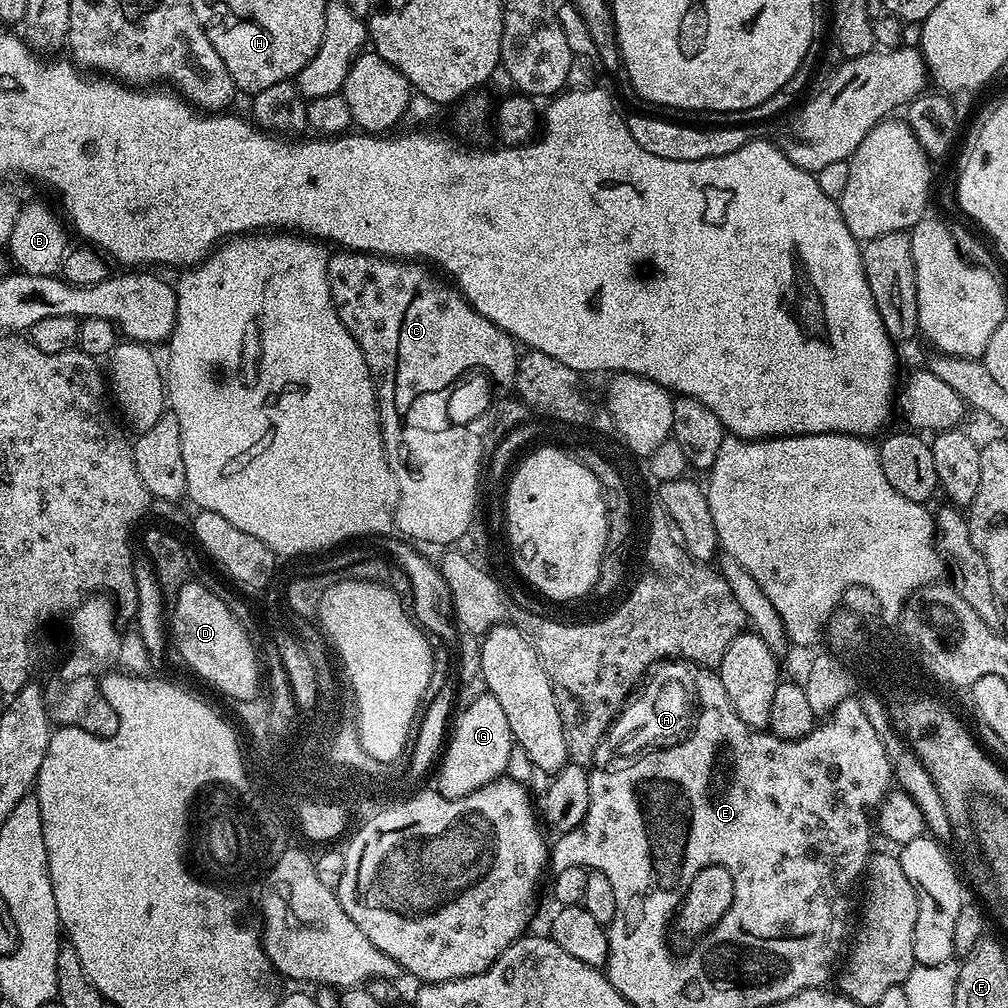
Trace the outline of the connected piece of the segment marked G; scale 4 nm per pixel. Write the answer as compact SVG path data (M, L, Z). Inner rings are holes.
M486 694L470 702L470 706L459 709L446 737L438 760L438 771L435 773L435 791L454 800L474 794L474 790L482 786L493 784L507 773L504 771L512 760L512 748L514 752L510 722L506 722L506 714L502 711L498 698Z

